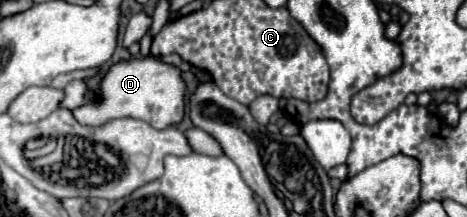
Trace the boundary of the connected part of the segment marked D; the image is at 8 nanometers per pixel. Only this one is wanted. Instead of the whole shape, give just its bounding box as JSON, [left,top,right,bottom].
[72,57,186,129]

